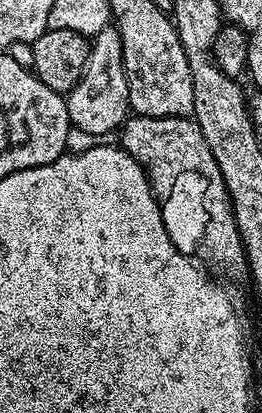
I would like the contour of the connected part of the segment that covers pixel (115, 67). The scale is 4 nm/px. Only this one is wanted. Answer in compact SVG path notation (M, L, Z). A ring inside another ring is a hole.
M116 27L104 28L94 37L87 67L79 83L66 95L70 125L98 138L120 129L129 115L129 91L122 62L121 33Z

